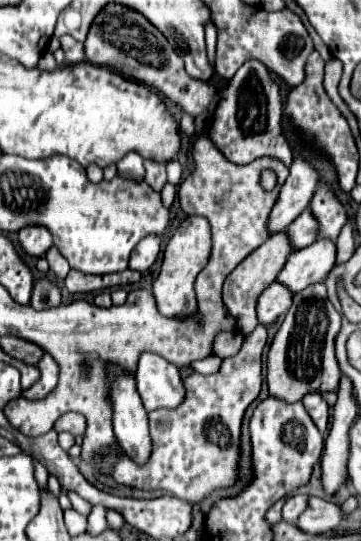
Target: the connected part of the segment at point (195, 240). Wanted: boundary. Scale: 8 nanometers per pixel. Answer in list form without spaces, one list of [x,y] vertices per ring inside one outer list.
[[[189,215],[169,239],[163,253],[161,273],[153,283],[153,295],[161,315],[191,317],[195,313],[197,303],[195,303],[193,283],[195,283],[195,277],[205,269],[205,263],[209,261],[209,257],[211,257],[211,225],[207,225],[207,219],[201,215]]]

